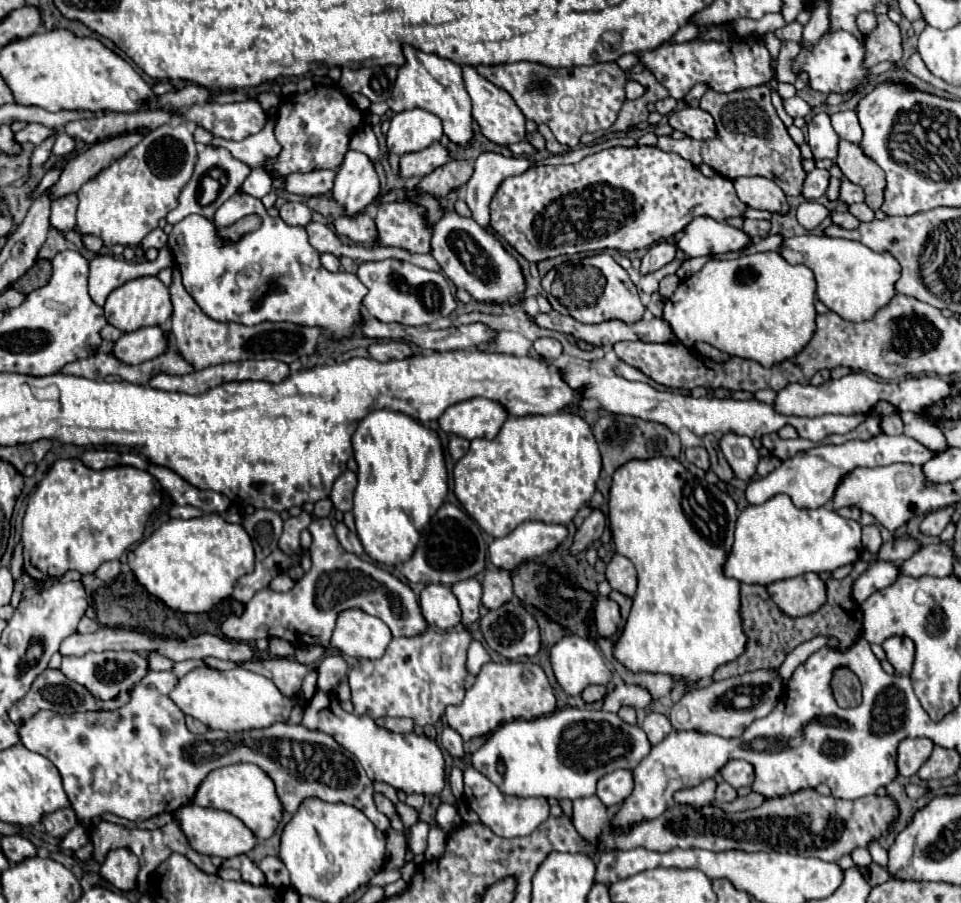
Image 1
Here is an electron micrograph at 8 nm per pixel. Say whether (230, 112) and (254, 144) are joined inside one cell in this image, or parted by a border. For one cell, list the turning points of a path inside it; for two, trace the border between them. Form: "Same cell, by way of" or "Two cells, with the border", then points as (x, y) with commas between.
Two cells, with the border (214, 137), (233, 141), (246, 139), (250, 135), (256, 135), (259, 131), (262, 131), (270, 116)

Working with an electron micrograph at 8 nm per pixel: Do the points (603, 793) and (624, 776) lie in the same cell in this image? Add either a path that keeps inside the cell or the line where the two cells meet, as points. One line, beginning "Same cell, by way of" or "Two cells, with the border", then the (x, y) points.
Same cell, by way of (609, 797), (618, 797)

